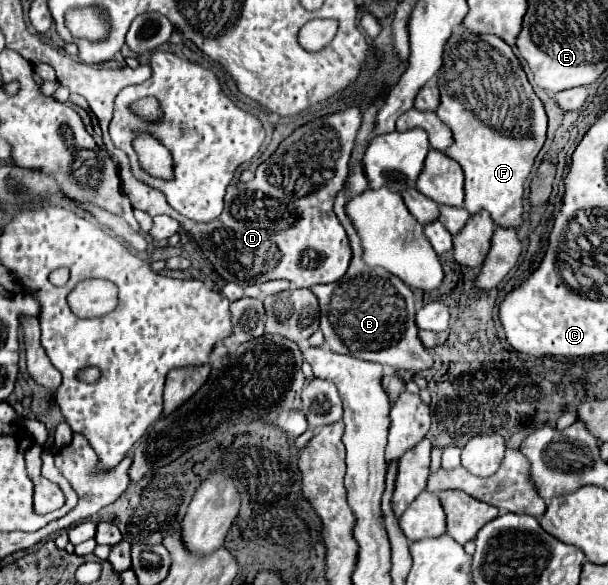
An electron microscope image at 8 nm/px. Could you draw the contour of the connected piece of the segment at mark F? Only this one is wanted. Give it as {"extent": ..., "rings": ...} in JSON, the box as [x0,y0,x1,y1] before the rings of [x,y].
{"extent":[436,34,546,228],"rings":[[[454,34],[444,46],[444,64],[438,70],[438,88],[440,106],[436,114],[454,134],[454,142],[450,148],[446,148],[444,154],[454,158],[462,166],[466,176],[464,208],[470,214],[478,210],[488,210],[492,220],[502,228],[520,226],[524,180],[528,178],[534,158],[538,156],[546,140],[546,112],[542,102],[534,94],[516,54],[506,42],[492,34]]]}

